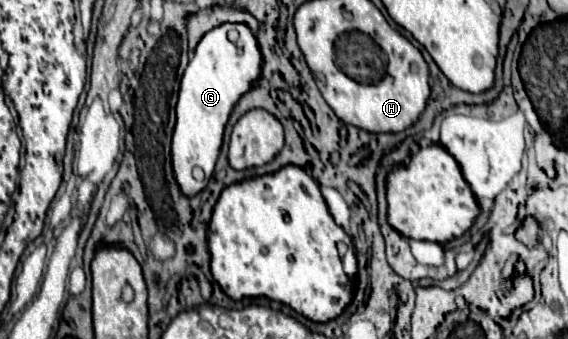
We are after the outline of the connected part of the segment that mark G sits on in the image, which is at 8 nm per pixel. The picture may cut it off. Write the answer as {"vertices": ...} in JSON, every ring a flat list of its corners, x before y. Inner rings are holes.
{"vertices":[[226,22,212,28,198,42,192,60,182,76,180,96,176,104,176,128,172,134,172,166,176,182,184,194,198,194,210,180,222,146,224,126,236,102,254,88,262,74,264,58,258,38,244,22],[194,168,202,168,204,178,194,178]]}

